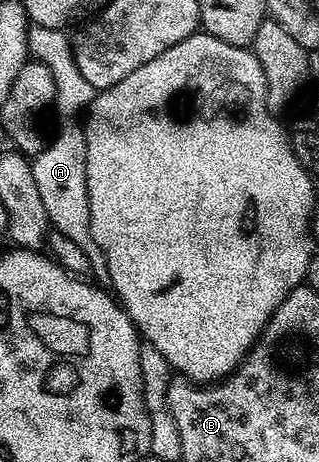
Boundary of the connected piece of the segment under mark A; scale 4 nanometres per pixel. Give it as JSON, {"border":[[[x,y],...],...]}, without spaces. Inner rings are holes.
{"border":[[[31,25],[28,32],[28,48],[30,58],[42,62],[52,72],[52,80],[56,80],[56,100],[54,110],[62,119],[57,119],[56,129],[47,141],[45,148],[33,155],[30,167],[32,177],[36,180],[36,188],[40,188],[40,201],[44,204],[44,212],[48,212],[48,220],[55,231],[63,233],[72,240],[88,256],[90,274],[105,275],[106,261],[100,248],[92,240],[90,231],[90,209],[88,208],[88,176],[86,161],[88,160],[88,144],[83,123],[74,117],[85,115],[96,91],[88,80],[76,68],[72,38],[65,29],[44,28]],[[58,126],[58,131],[57,130]],[[55,133],[55,134],[54,134]]]}

